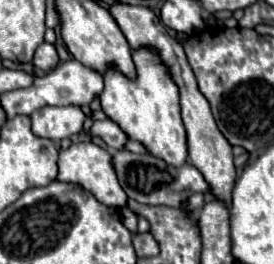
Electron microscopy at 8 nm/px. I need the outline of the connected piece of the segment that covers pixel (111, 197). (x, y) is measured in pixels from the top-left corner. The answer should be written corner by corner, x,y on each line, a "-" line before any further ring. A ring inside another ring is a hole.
77,142
77,144
71,144
67,150
59,152
59,176
57,176
57,180
73,182
73,184
87,188
101,204
107,204
111,208
123,208
127,204
127,194
119,186
117,172
113,168
113,156
105,148
101,148
93,142

